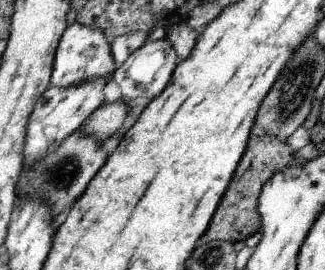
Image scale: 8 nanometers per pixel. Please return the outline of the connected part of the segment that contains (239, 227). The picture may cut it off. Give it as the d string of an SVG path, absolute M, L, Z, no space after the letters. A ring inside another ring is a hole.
M253 134L253 137L249 139L249 145L247 145L243 157L241 157L241 163L233 174L233 179L231 179L227 191L221 198L219 207L211 218L207 231L201 236L202 243L217 240L229 243L246 241L250 235L253 235L261 227L261 218L257 207L265 181L271 179L273 173L279 171L279 169L285 169L289 165L303 165L303 163L304 160L295 157L295 150L288 146L286 142L267 134L263 136Z

